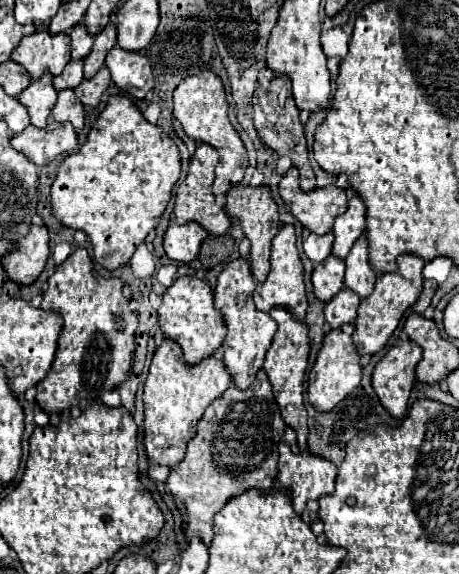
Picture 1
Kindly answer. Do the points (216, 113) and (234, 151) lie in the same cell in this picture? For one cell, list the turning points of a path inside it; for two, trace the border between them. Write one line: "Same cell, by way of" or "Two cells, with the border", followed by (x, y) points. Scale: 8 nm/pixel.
Same cell, by way of (227, 130)

